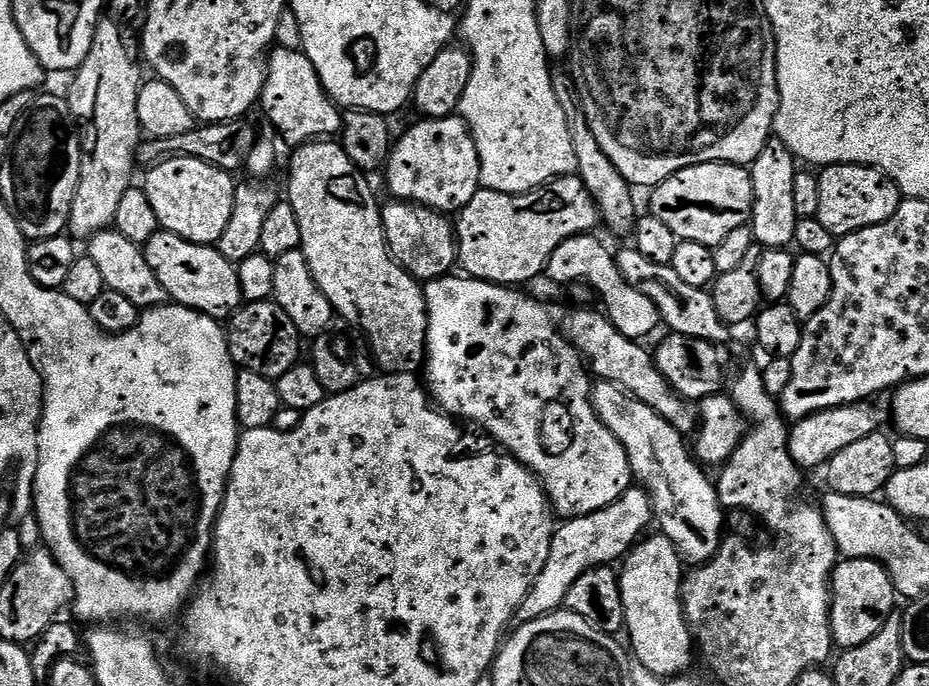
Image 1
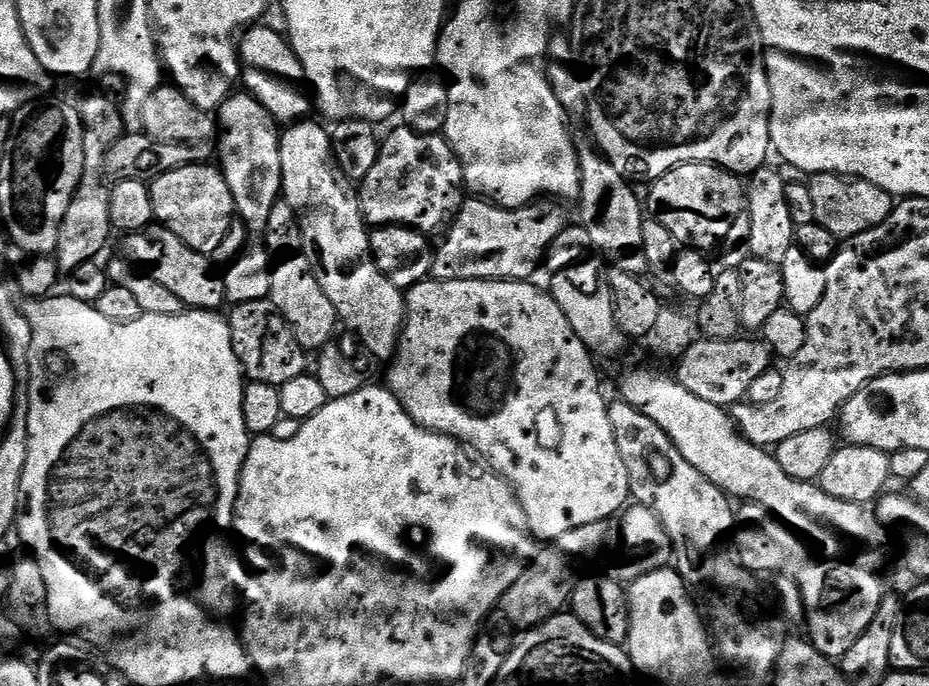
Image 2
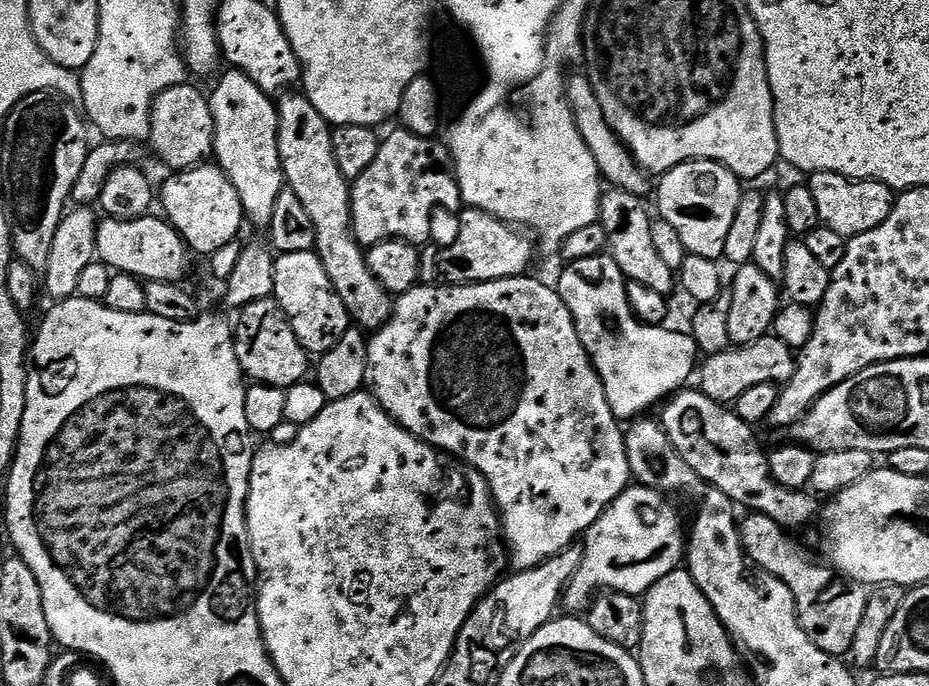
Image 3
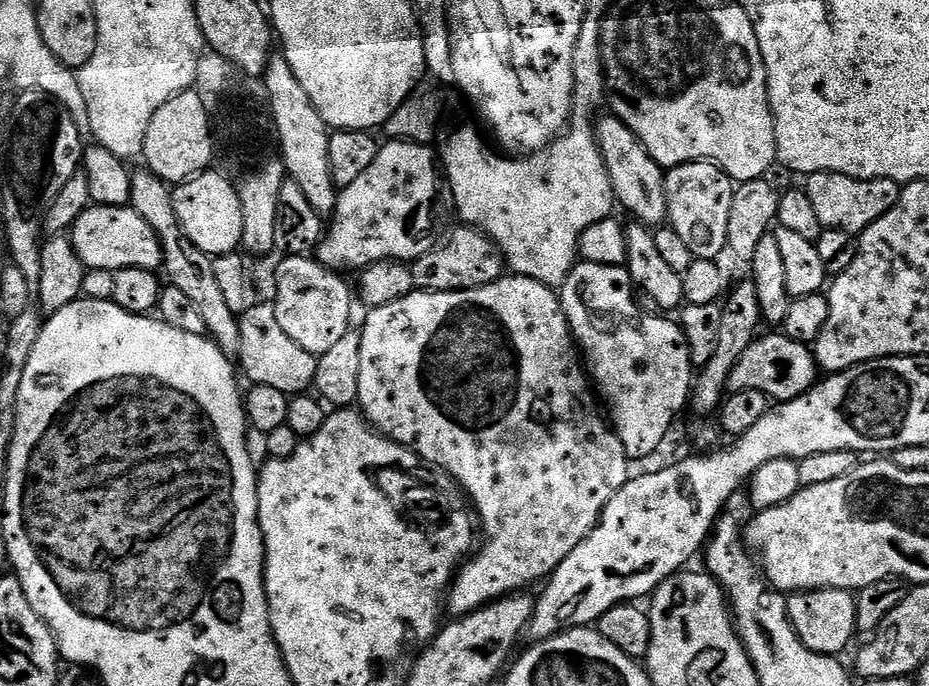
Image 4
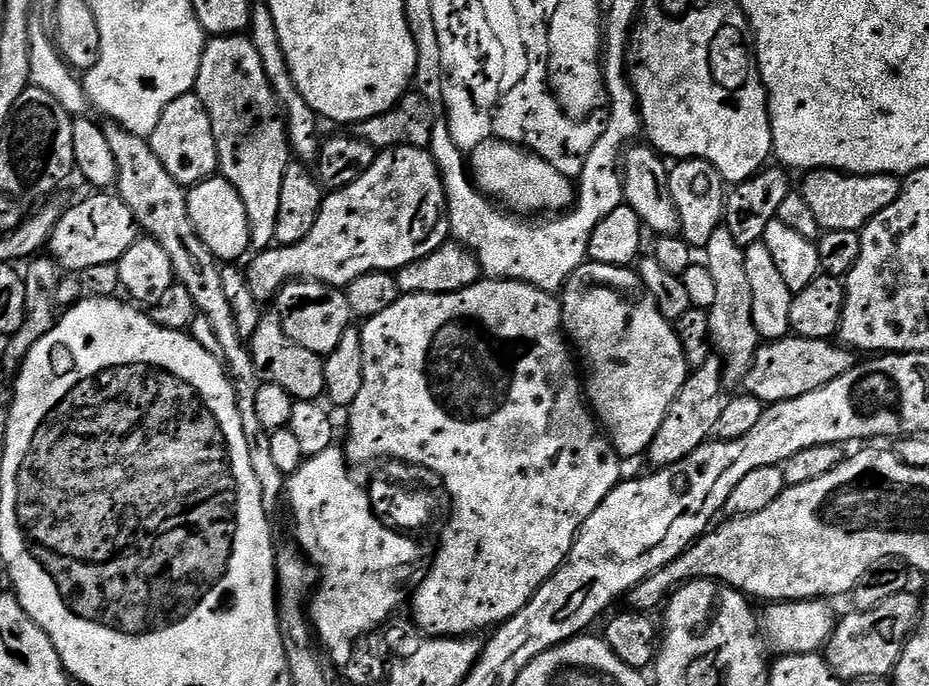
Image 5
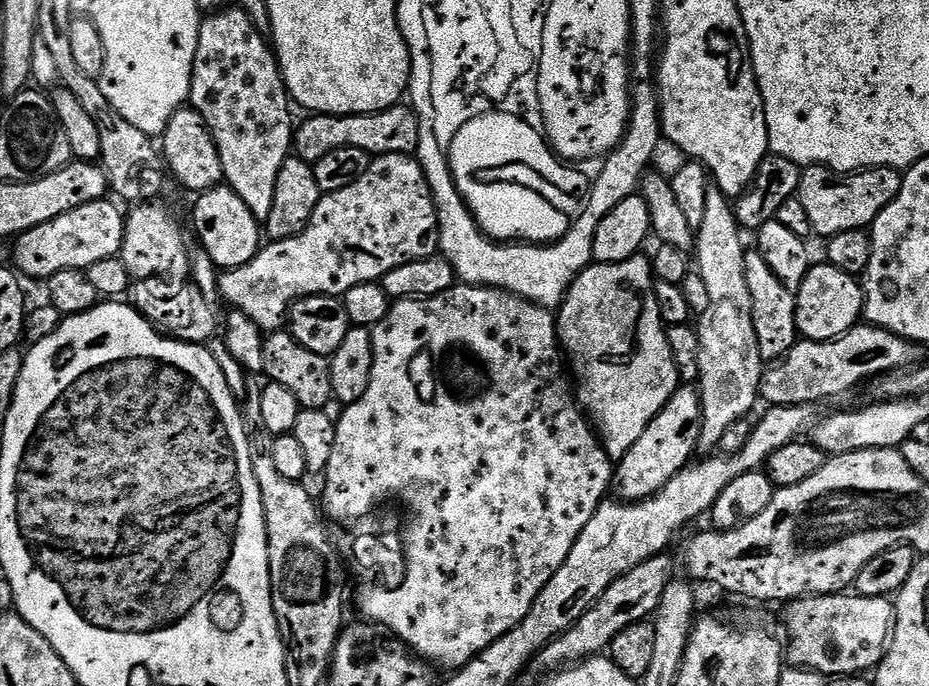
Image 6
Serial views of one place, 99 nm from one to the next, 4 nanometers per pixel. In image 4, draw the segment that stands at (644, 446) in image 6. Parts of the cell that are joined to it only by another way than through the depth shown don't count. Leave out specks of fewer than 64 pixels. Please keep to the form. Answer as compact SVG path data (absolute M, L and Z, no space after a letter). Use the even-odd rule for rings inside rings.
M744 278L744 281L736 289L734 288L727 293L722 304L724 309L722 330L718 337L718 347L714 350L714 358L710 358L710 362L706 362L706 366L699 369L690 393L691 407L696 407L696 412L700 416L708 416L711 412L713 415L719 409L726 396L728 376L734 370L738 358L742 358L742 354L746 354L746 350L752 345L753 340L757 339L756 327L761 327L762 324L760 307L752 279Z

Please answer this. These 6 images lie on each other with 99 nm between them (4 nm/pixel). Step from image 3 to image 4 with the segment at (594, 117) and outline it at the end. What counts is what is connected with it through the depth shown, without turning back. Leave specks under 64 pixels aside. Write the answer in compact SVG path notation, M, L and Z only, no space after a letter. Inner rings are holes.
M611 114L602 115L595 121L596 143L600 146L600 157L608 171L612 194L617 205L620 204L639 223L645 226L660 226L668 219L666 206L666 172L642 146L642 142L619 118Z

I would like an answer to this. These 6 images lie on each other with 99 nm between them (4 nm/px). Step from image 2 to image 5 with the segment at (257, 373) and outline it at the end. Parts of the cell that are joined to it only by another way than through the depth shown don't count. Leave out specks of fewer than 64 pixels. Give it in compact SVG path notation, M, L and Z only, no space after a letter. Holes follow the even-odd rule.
M268 310L261 315L258 330L254 330L250 341L250 351L254 370L260 375L261 381L274 386L282 386L292 396L293 401L315 400L325 393L326 370L324 357L314 350L306 350L306 346L298 346L286 330L282 330L280 315L275 310Z

